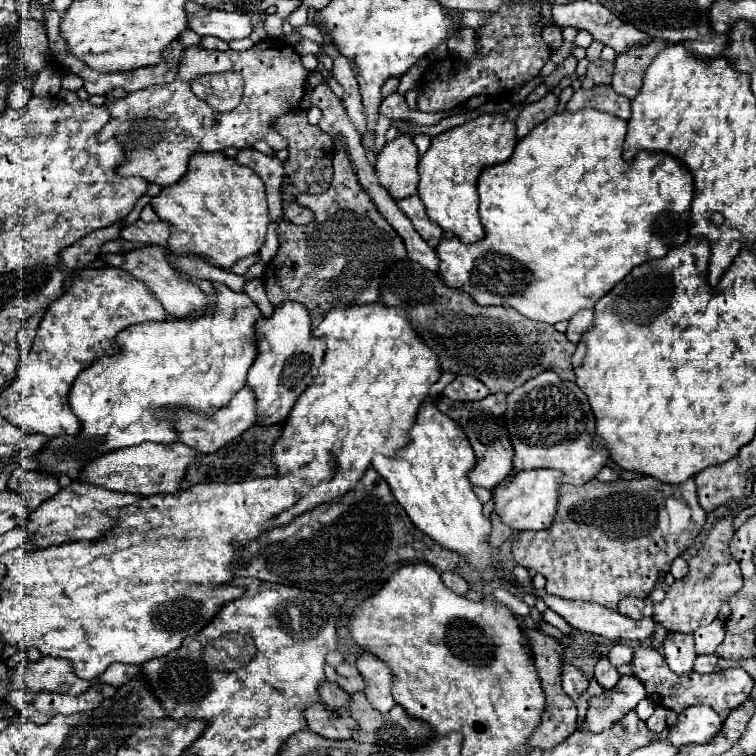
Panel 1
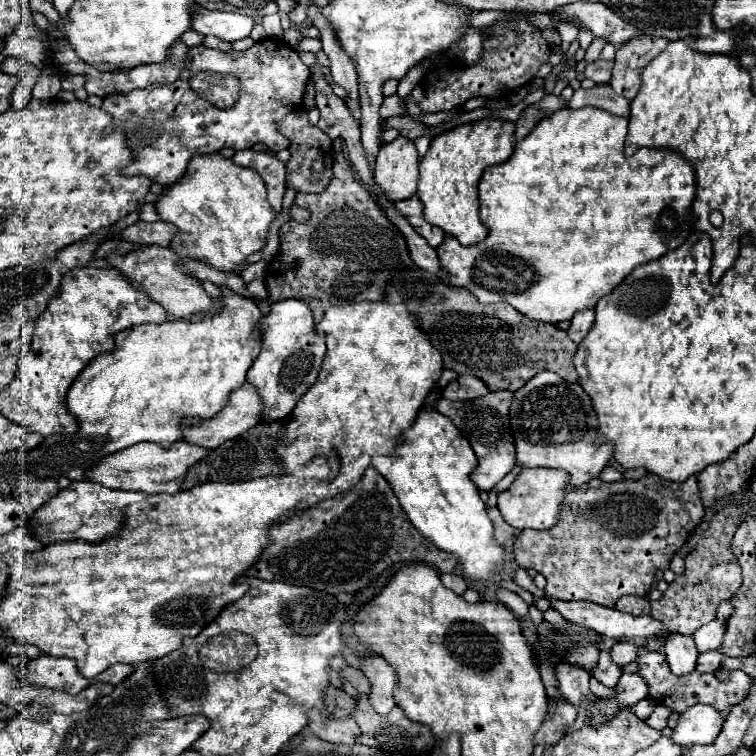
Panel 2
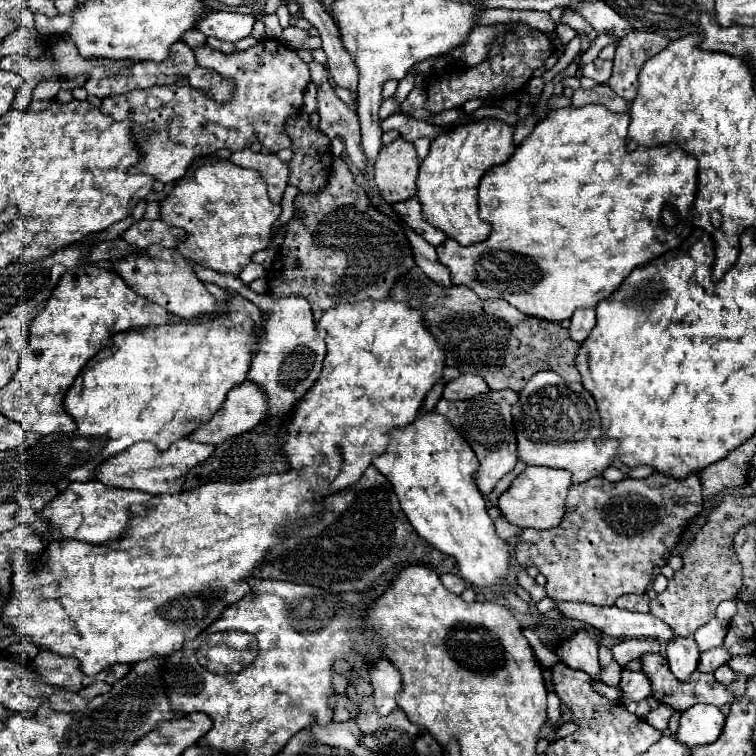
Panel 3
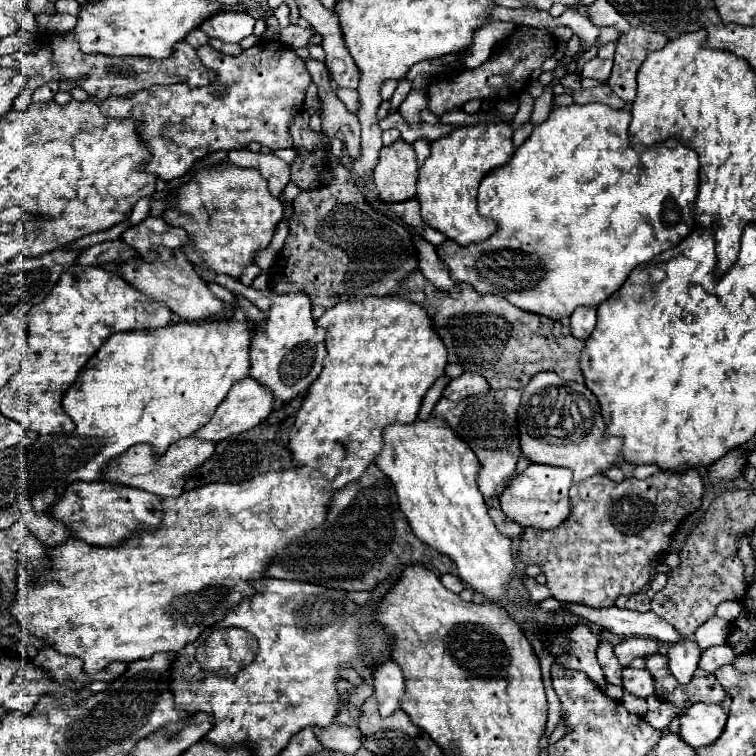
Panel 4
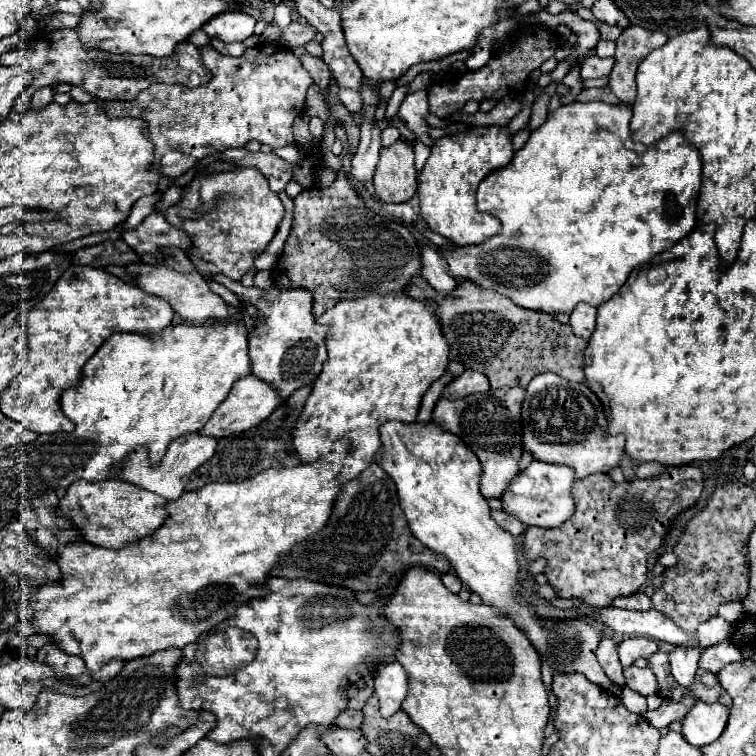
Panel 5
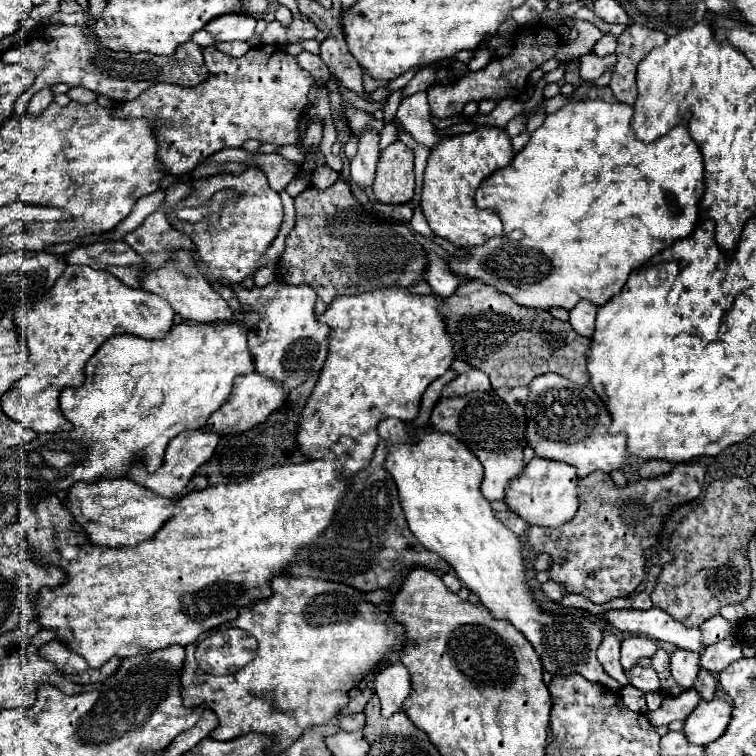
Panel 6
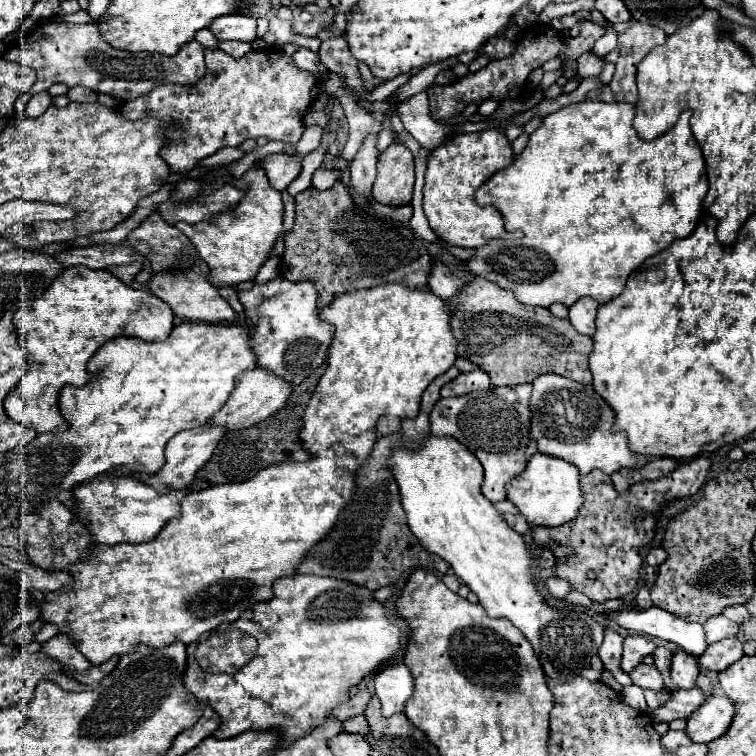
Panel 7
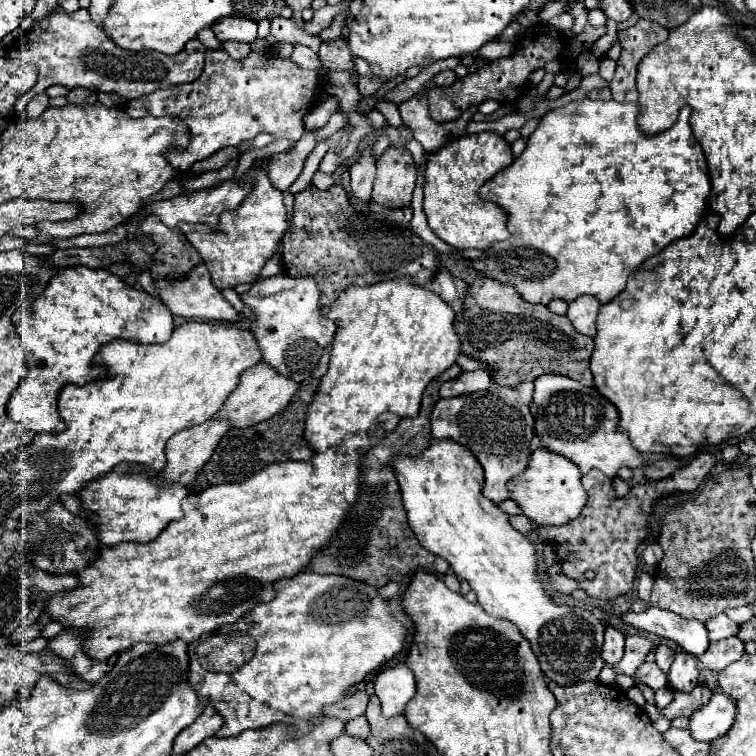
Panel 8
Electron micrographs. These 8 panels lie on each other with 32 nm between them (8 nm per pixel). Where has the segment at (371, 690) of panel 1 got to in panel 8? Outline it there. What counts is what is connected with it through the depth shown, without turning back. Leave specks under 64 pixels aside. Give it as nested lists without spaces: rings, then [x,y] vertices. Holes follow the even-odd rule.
[[[394,666],[380,672],[376,678],[376,696],[382,702],[382,714],[386,718],[404,714],[406,704],[416,694],[416,678],[408,666]]]

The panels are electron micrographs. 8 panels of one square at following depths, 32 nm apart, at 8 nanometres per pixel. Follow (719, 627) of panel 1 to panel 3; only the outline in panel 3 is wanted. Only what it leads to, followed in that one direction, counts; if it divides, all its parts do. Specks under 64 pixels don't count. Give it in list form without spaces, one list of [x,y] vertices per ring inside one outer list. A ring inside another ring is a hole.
[[[712,618],[708,624],[704,624],[696,630],[694,640],[696,640],[700,652],[706,652],[708,648],[722,646],[726,634],[728,634],[728,622],[720,620],[720,618]]]

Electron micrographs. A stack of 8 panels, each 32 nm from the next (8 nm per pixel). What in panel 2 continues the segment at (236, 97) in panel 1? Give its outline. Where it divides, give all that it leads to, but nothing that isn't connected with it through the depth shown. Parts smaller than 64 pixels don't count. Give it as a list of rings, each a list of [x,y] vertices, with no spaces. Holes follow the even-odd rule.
[[[206,70],[206,72],[192,72],[190,86],[206,100],[218,104],[218,108],[226,108],[236,102],[240,82],[231,74],[223,75]]]

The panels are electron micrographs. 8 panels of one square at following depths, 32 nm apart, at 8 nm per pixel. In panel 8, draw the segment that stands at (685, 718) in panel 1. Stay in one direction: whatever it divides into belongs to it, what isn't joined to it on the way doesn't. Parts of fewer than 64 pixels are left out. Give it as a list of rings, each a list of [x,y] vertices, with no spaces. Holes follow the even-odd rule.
[[[716,692],[712,700],[690,716],[690,732],[696,740],[714,740],[724,736],[736,720],[736,704],[724,692]]]

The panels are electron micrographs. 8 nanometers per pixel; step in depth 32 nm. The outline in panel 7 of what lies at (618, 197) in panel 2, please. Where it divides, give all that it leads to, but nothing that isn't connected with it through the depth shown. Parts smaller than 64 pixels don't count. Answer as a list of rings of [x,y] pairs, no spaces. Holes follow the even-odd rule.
[[[584,100],[584,102],[576,102],[576,104],[568,104],[548,116],[542,118],[542,124],[530,134],[528,146],[522,150],[520,156],[514,158],[514,162],[496,172],[490,180],[486,180],[478,192],[476,198],[482,206],[492,204],[494,208],[498,208],[506,220],[506,232],[514,234],[520,232],[522,236],[508,236],[506,240],[494,240],[490,244],[486,244],[484,248],[478,250],[478,254],[470,260],[470,270],[478,276],[484,276],[486,280],[492,280],[494,284],[500,284],[502,288],[510,288],[514,290],[516,298],[524,304],[532,304],[532,306],[544,306],[548,308],[552,302],[562,302],[566,306],[574,304],[578,298],[582,296],[590,296],[594,298],[598,304],[604,304],[612,298],[616,298],[628,280],[628,274],[632,270],[636,270],[646,258],[662,252],[664,248],[668,248],[668,244],[672,244],[678,238],[690,236],[700,220],[702,214],[702,202],[706,198],[708,192],[708,180],[706,180],[706,162],[702,156],[702,150],[698,146],[698,142],[694,140],[688,120],[690,120],[690,112],[688,108],[680,114],[680,120],[676,122],[676,126],[672,126],[668,132],[664,132],[662,136],[654,138],[654,140],[642,140],[638,136],[638,132],[634,130],[634,114],[636,114],[636,106],[628,104],[628,102],[594,102],[594,100]]]

